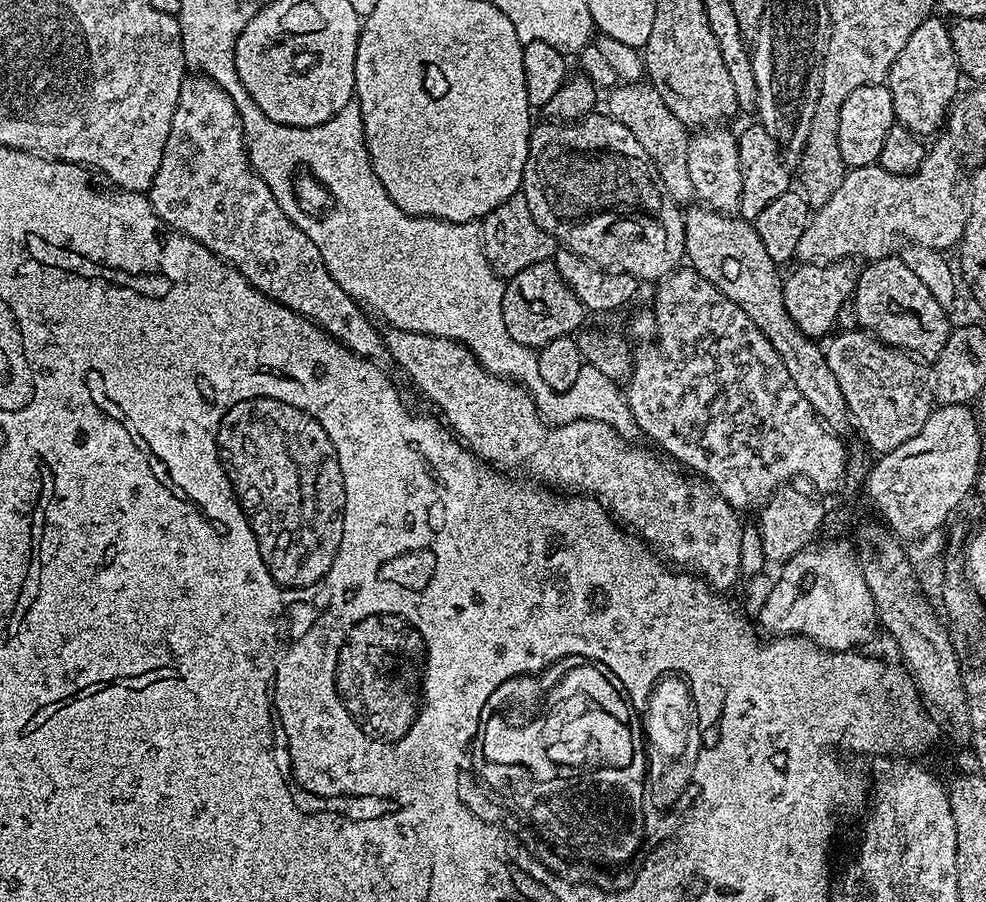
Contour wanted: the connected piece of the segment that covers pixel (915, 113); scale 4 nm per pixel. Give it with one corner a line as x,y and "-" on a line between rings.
936,19
924,20
922,26
910,34
886,81
894,102
895,123
921,138
931,137
945,127
949,111
961,91
962,73
954,54
952,33
947,23
944,25

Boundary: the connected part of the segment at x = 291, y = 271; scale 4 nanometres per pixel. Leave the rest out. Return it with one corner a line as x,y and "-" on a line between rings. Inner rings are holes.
185,75
178,94
178,106
174,110
174,122
170,122
170,138
166,138
166,150
162,150
162,166
158,166
158,174
154,174
154,182
146,195
152,211
162,218
164,224
206,246
206,250
213,252
218,259
238,269
242,278
262,294
307,320
313,320
323,332
328,332
359,356
380,358
380,355
385,355
381,329
376,329
358,301
334,282
330,270
326,270
326,262
322,262
322,254
318,254
318,246
306,238
291,215
282,212
282,206
278,206
274,194
270,194
270,186
266,186
252,168
248,149
244,147
244,127
238,110
230,94
226,94
226,90
219,88
209,76

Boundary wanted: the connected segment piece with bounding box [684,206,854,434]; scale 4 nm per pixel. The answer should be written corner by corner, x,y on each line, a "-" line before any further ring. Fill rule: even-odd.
707,206
699,207
689,207
684,217
685,257
692,270
744,310
747,317
766,334
786,370
790,370
794,386
802,390
802,398
810,402
825,425
837,434
853,431
852,415
846,406
842,386
838,386
838,378
834,378
830,370
825,349
821,345
819,348
813,337
804,335
794,318
790,318
784,305
784,280
779,274
779,265
770,258
755,225
734,214
716,212

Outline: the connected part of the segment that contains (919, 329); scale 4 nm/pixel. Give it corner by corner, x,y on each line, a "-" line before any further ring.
899,255
883,256
880,260
873,260
863,266
865,268
859,269
854,293
860,328
871,332
877,340
889,344
891,348
903,348
917,358
928,362
935,361
942,346
946,346
950,331
948,316
944,313
947,312
945,305
940,304
938,298
930,294
930,290
926,290
926,282
922,282
922,278
918,278
918,274
914,274
914,270
910,270
910,266
906,266
906,262
902,262

